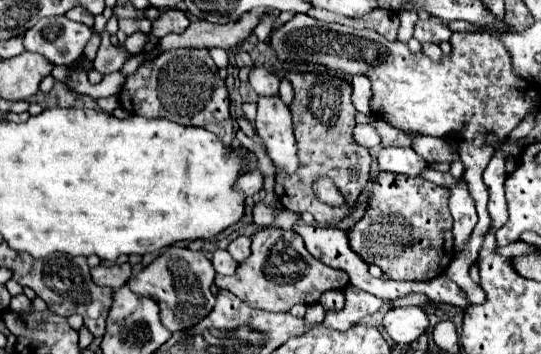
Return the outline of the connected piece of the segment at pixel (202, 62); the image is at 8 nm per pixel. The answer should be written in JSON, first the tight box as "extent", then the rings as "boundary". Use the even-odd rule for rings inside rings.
{"extent":[119,49,233,145],"boundary":[[[171,49],[157,59],[143,63],[141,69],[127,75],[119,91],[119,103],[125,111],[147,119],[167,117],[167,113],[201,113],[201,125],[221,137],[227,145],[233,141],[233,119],[229,113],[229,93],[219,77],[207,49]],[[181,89],[181,91],[179,91]]]}

